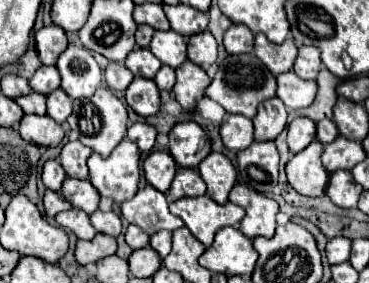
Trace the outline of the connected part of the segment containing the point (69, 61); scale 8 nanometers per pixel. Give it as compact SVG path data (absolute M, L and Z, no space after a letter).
M69 45L55 65L61 73L63 91L73 97L91 97L101 87L101 69L85 47Z

